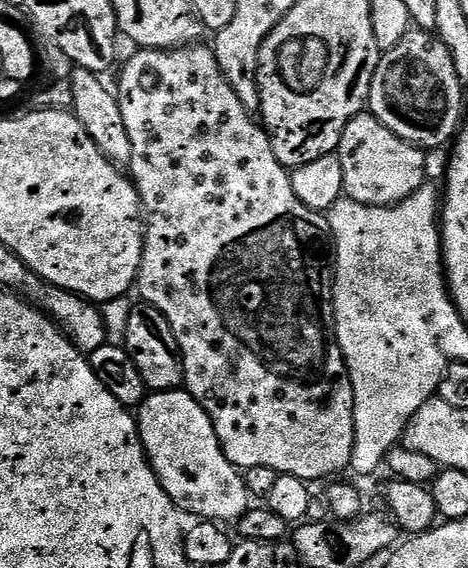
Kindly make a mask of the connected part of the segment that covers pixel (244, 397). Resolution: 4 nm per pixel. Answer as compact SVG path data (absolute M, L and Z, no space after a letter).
M201 42L192 43L188 47L173 47L167 51L151 51L149 49L138 49L133 53L134 56L126 63L126 68L122 71L122 80L116 86L116 94L118 96L118 104L120 105L120 113L124 117L124 129L128 129L128 141L132 141L132 157L128 164L128 174L134 180L138 195L142 198L142 209L144 212L144 238L142 241L142 264L138 270L138 282L136 291L139 291L141 302L151 303L156 309L160 309L160 313L164 313L164 317L168 317L168 321L172 325L172 329L176 333L176 341L180 345L180 353L184 361L184 373L186 374L185 390L190 392L190 396L203 407L208 413L208 417L214 422L216 429L216 437L220 441L220 449L224 453L224 457L228 457L228 461L233 467L245 471L254 467L270 467L278 474L296 476L305 483L313 483L324 477L336 477L342 471L346 471L350 465L352 457L352 449L354 448L354 394L352 393L352 381L350 374L346 368L346 362L342 356L342 350L338 344L336 337L336 329L334 328L334 264L336 256L334 254L334 234L330 228L329 218L323 212L313 211L304 205L304 201L300 201L300 197L296 197L296 193L292 189L292 181L290 180L290 171L282 166L282 162L276 157L276 153L270 144L270 136L257 122L252 120L251 112L247 111L246 106L240 101L240 97L236 97L236 93L232 89L232 85L228 83L220 65L214 56L213 46L206 45L202 47Z

